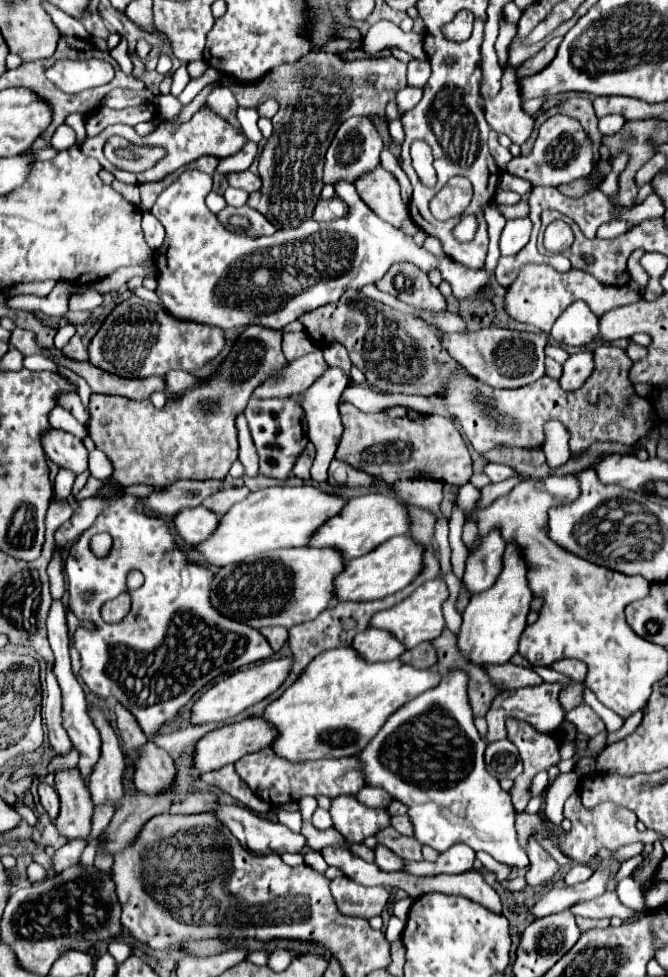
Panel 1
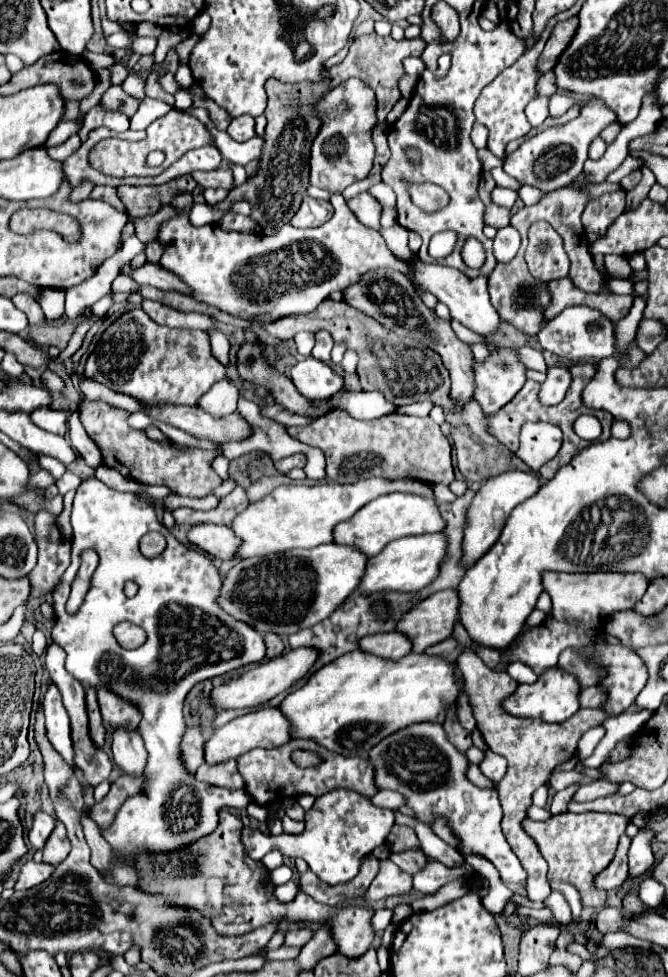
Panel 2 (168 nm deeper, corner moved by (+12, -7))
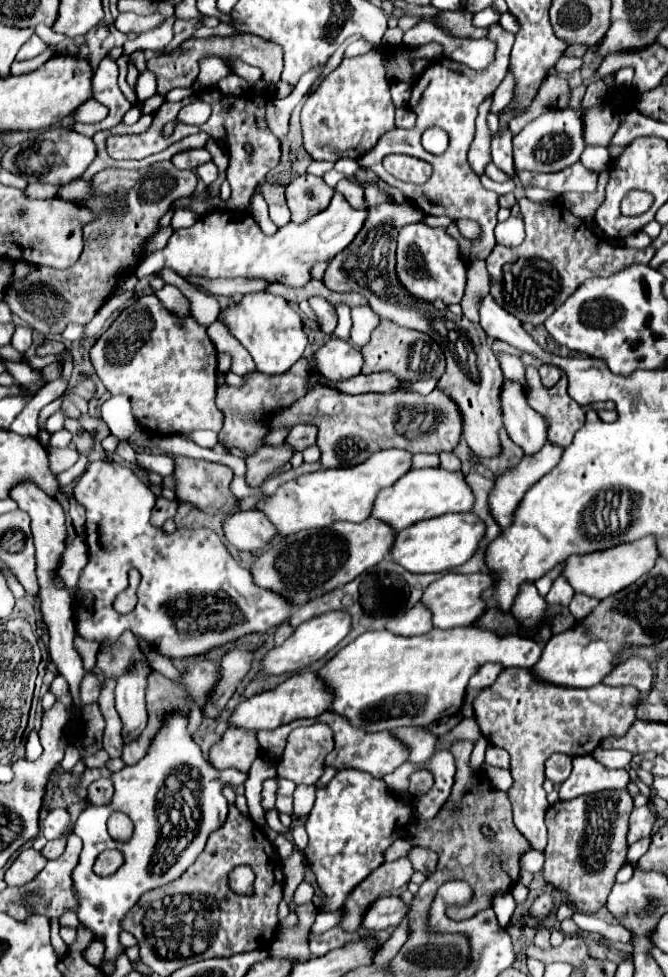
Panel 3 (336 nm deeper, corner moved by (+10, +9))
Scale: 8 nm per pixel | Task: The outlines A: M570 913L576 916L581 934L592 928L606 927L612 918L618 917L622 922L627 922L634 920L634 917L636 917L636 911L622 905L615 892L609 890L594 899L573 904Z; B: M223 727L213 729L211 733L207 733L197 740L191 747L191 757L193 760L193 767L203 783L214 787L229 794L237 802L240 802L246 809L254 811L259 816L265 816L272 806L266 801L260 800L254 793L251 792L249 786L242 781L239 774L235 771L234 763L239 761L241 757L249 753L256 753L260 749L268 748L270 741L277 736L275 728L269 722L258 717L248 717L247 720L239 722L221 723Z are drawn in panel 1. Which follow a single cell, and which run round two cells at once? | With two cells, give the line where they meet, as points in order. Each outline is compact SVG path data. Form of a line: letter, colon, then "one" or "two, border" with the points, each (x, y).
A: two, border (576, 916), (607, 917), (610, 919)
B: two, border (233, 764), (227, 764), (214, 770), (203, 772), (199, 776)

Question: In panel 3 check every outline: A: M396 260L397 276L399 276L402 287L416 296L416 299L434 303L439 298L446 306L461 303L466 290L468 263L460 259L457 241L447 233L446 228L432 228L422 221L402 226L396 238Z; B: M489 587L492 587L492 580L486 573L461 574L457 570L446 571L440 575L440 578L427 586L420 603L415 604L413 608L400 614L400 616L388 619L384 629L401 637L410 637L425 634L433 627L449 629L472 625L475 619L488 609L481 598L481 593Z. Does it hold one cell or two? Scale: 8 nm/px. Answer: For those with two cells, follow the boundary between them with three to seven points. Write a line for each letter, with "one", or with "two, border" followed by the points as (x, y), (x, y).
A: one
B: two, border (420, 603), (427, 608), (429, 619), (433, 626)

